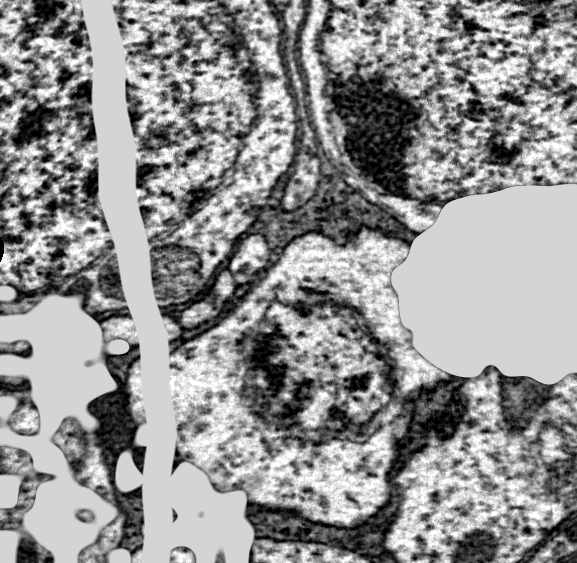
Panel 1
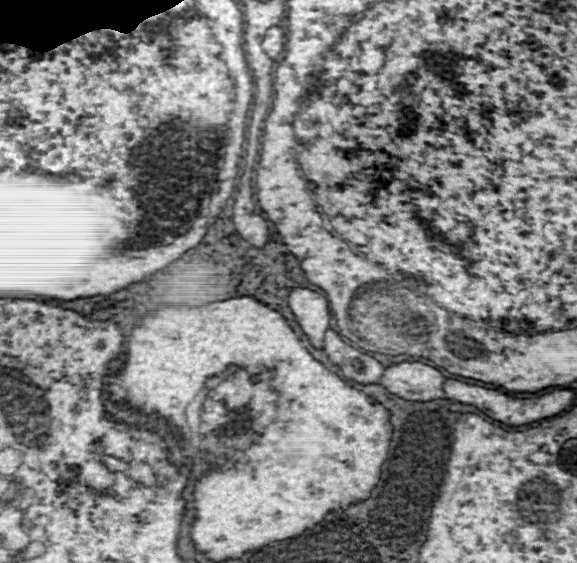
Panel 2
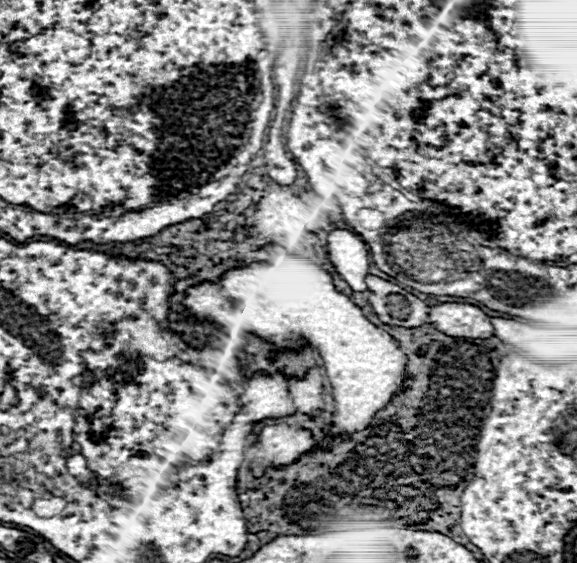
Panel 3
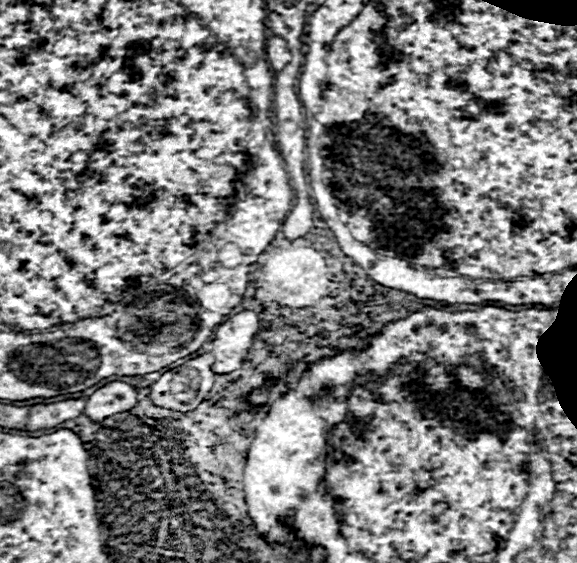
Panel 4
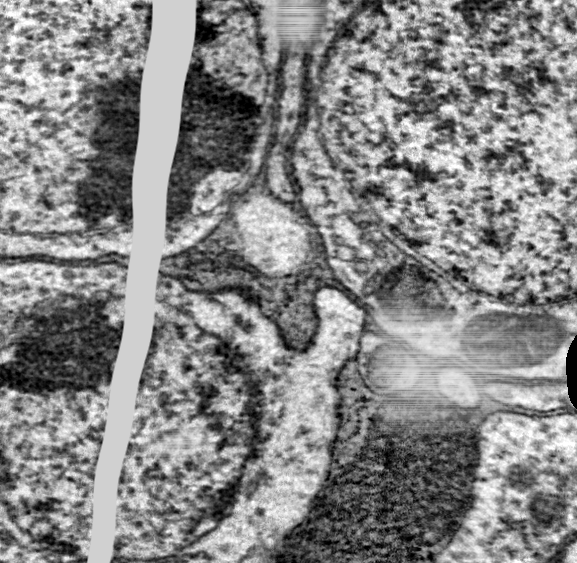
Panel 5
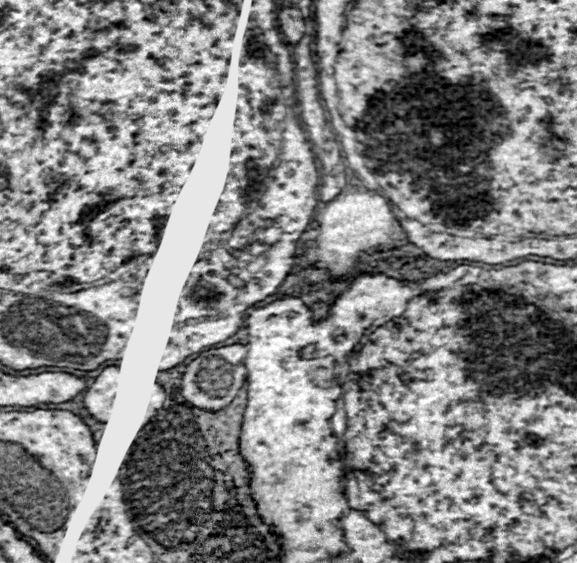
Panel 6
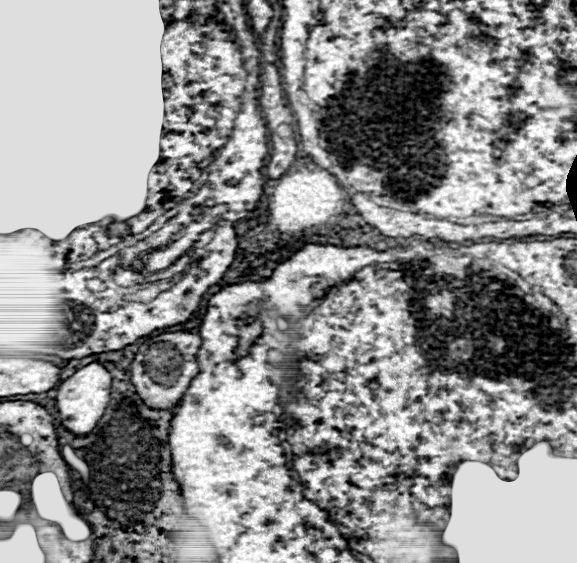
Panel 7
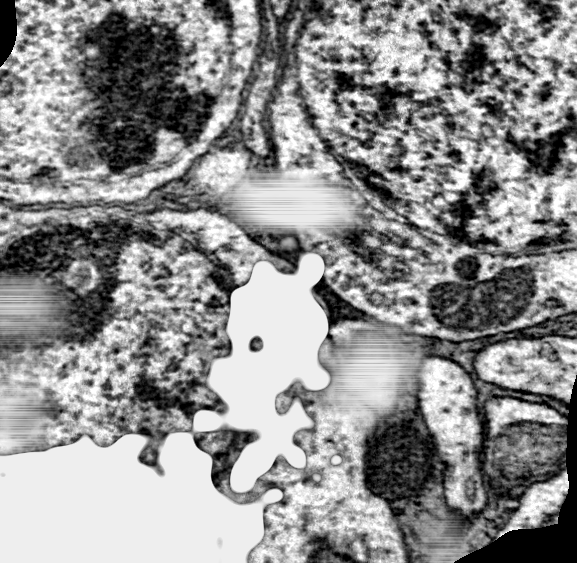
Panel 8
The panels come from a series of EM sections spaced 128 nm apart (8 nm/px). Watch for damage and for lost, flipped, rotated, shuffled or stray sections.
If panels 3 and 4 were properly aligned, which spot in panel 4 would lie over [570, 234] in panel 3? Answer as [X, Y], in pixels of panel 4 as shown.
[13, 303]

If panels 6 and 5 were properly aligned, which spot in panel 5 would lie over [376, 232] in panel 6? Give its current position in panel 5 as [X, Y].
[237, 228]

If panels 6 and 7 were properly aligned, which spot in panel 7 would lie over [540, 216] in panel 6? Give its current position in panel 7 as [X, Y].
[491, 200]

